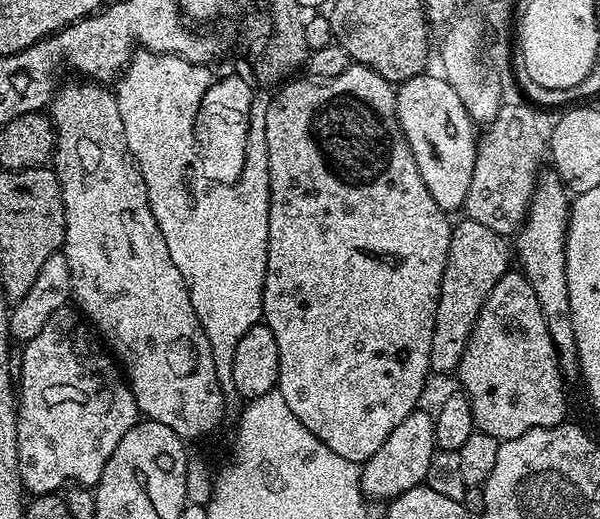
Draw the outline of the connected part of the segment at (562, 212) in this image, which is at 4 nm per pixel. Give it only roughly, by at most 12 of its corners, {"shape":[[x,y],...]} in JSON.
{"shape":[[538,178],[515,259],[535,289],[566,384],[581,374],[565,234],[571,195]]}

